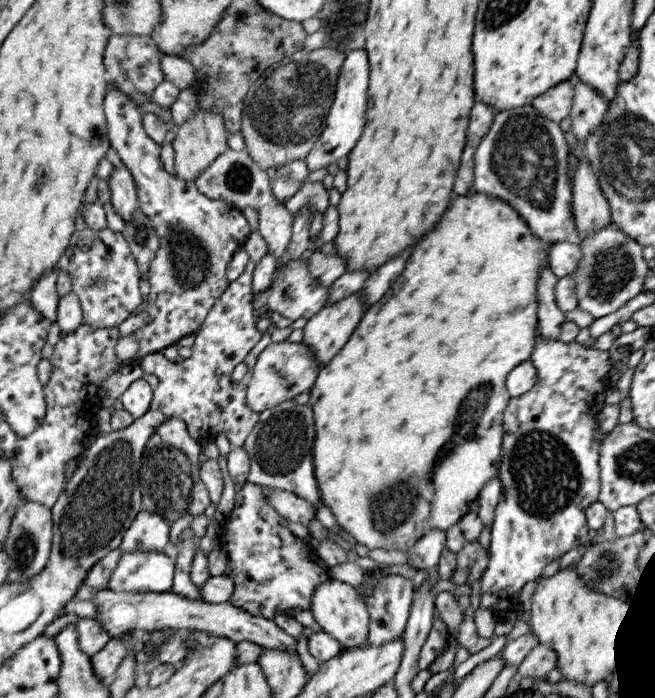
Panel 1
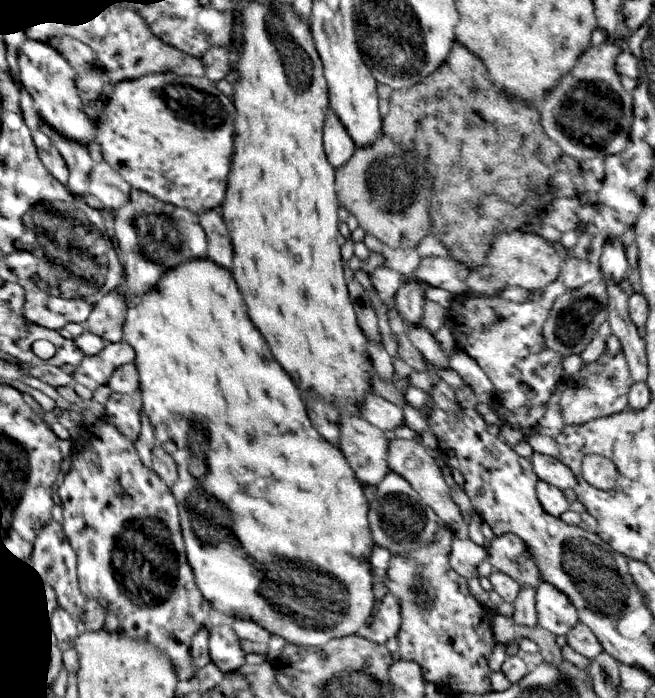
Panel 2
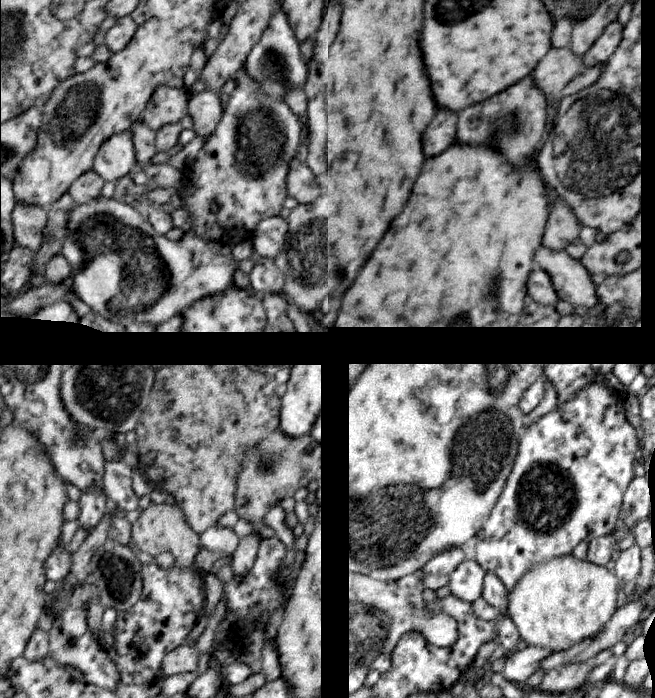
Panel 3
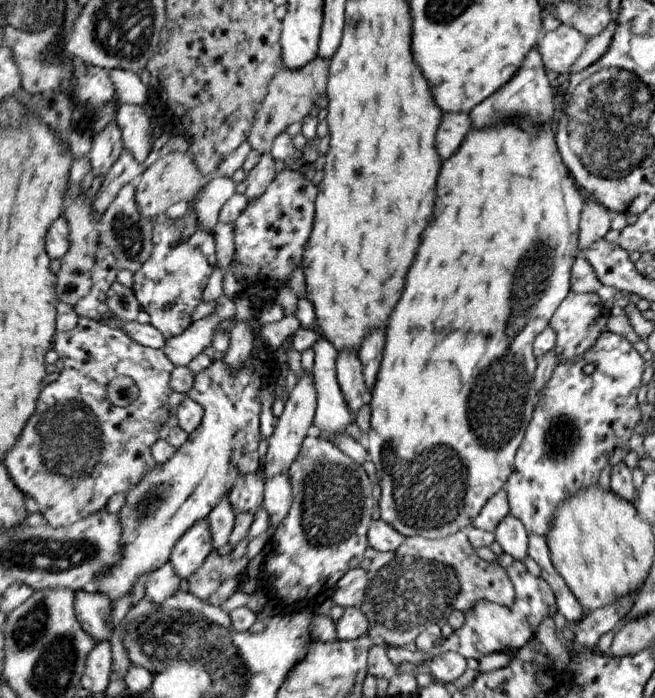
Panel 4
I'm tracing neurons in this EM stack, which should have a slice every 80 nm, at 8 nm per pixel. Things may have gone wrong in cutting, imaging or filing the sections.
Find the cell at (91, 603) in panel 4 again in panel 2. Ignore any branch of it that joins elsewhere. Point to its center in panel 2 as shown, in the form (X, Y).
(634, 686)

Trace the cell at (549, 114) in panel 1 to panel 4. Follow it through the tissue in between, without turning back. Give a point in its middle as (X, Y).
(561, 48)

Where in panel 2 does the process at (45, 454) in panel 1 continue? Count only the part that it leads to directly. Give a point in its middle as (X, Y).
(650, 519)

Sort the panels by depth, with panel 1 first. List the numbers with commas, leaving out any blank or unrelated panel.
1, 2, 3, 4

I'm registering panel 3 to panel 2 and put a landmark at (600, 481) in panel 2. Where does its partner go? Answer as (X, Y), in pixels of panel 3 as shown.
(70, 11)

